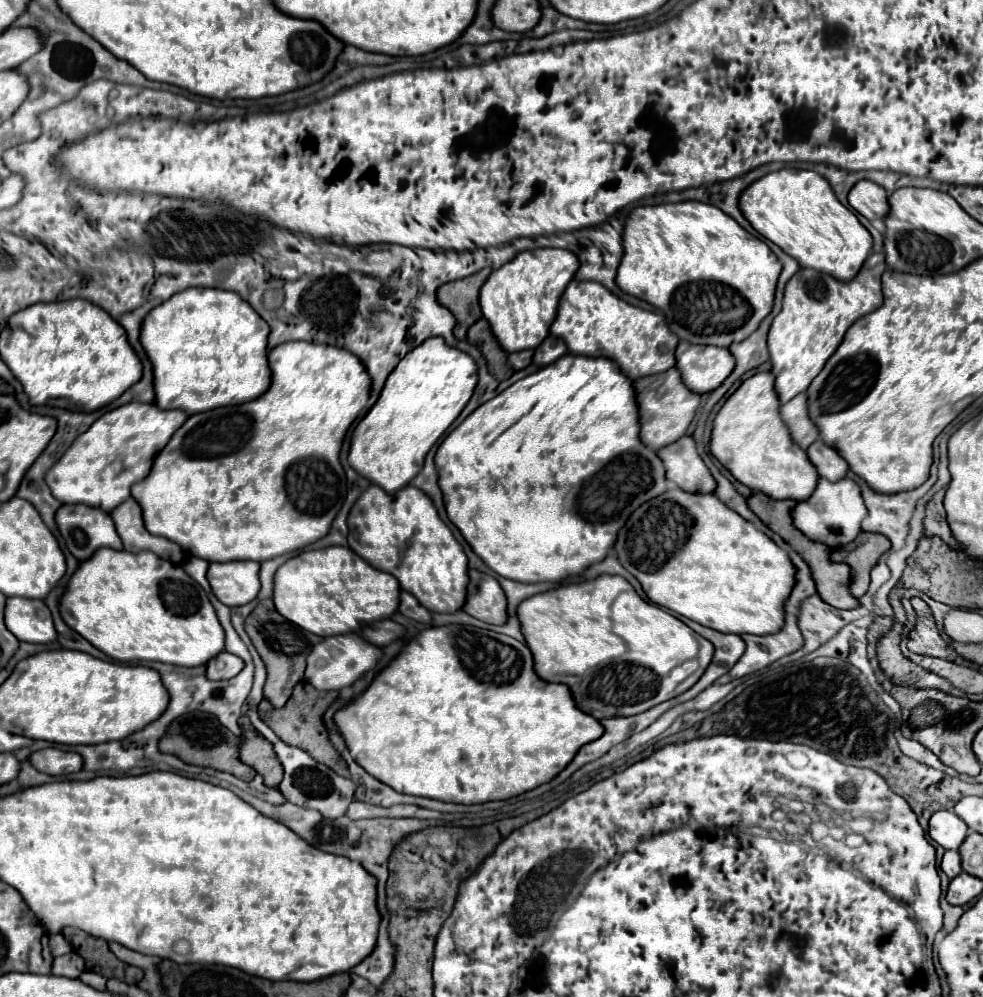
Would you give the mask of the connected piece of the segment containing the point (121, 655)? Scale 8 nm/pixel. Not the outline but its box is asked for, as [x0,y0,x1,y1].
[60,548,224,666]

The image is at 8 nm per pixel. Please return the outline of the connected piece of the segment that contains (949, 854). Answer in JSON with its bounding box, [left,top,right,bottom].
[940,850,962,878]

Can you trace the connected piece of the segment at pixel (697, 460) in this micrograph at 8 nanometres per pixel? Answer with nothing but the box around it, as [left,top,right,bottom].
[656,436,716,494]

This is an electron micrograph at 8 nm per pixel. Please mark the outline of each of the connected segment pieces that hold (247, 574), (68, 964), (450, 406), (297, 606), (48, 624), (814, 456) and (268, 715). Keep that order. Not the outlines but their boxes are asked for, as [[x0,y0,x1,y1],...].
[[206,562,260,606],[52,952,84,978],[348,338,478,494],[274,546,400,636],[4,596,56,644],[806,440,848,480],[258,680,350,776]]

